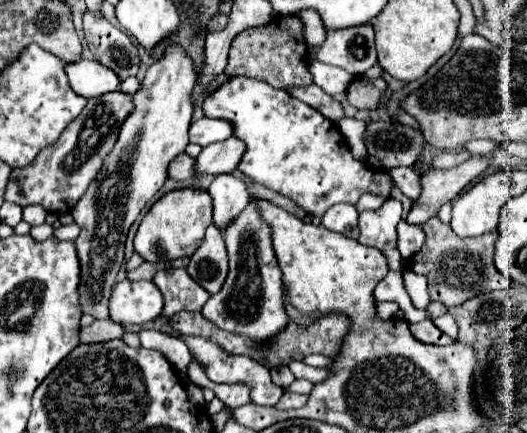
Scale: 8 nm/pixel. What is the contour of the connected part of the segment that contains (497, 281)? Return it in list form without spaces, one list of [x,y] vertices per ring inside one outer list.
[[[436,217],[428,219],[422,229],[426,233],[426,241],[422,249],[408,261],[408,267],[428,279],[432,301],[440,301],[446,307],[456,307],[480,293],[510,287],[510,279],[500,273],[498,267],[494,267],[494,247],[498,239],[496,231],[474,239],[462,239],[452,231],[450,225],[440,223]]]

